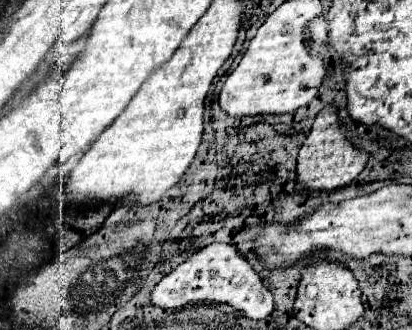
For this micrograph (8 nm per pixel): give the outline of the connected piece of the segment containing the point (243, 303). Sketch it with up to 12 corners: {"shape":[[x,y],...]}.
{"shape":[[231,244],[205,246],[151,290],[151,304],[271,308]]}

